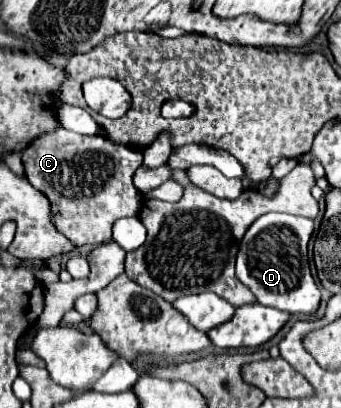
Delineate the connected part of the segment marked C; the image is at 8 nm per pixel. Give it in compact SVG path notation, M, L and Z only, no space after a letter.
M57 128L27 144L21 158L27 180L47 196L53 208L55 228L77 248L109 242L115 220L139 214L141 196L133 186L133 172L143 162L139 148L113 144L99 134L83 136Z

